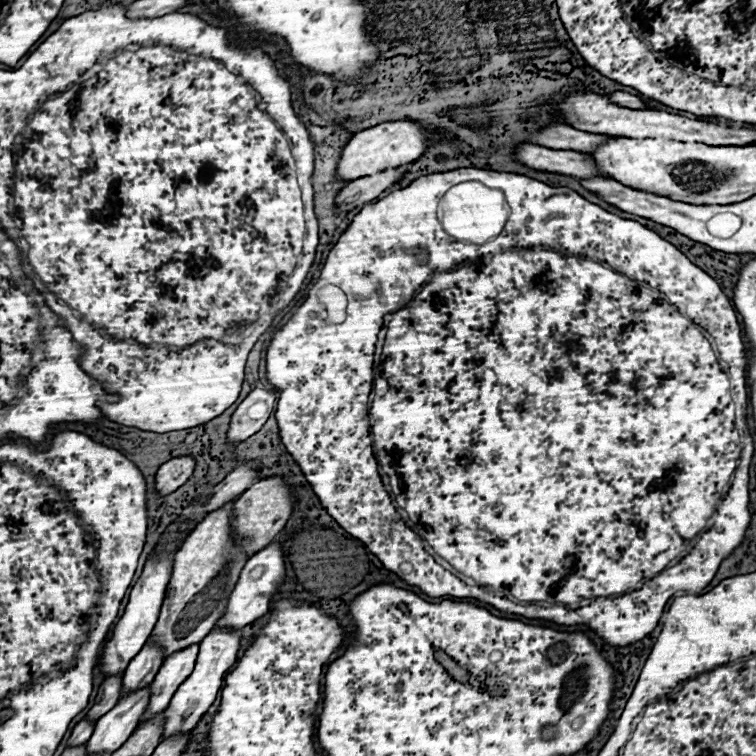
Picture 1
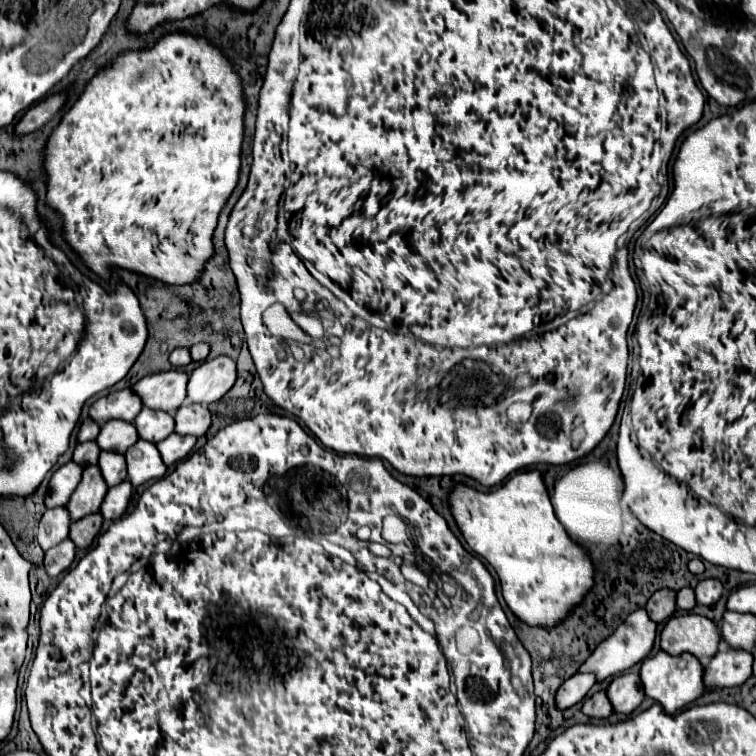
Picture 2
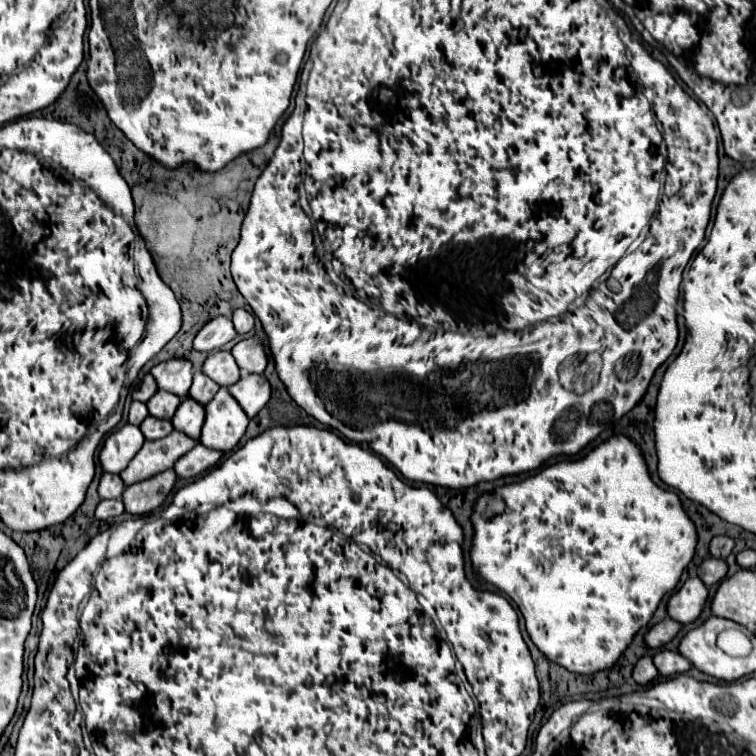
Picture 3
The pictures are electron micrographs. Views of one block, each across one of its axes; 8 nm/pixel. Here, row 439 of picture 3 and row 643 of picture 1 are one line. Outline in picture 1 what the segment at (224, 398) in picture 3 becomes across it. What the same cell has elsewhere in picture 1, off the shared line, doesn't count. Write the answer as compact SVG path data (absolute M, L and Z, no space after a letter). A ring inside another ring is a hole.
M216 628L212 630L202 642L200 642L200 654L194 666L194 672L180 684L180 688L174 692L170 706L166 710L166 724L164 724L164 736L172 736L176 732L186 732L188 728L194 728L202 714L214 704L222 684L224 676L230 672L230 668L236 664L240 652L240 630L228 630L228 628Z

